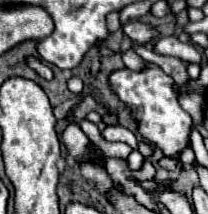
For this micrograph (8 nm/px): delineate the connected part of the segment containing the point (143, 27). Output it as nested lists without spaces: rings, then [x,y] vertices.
[[[130,20],[122,26],[122,30],[126,32],[126,36],[138,44],[148,44],[154,36],[156,36],[156,30],[148,24],[142,24],[138,20]]]

